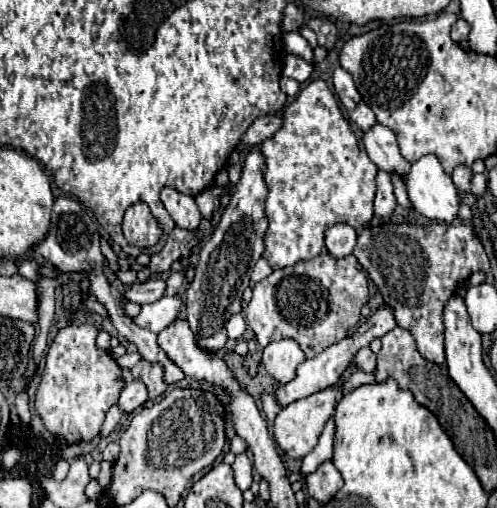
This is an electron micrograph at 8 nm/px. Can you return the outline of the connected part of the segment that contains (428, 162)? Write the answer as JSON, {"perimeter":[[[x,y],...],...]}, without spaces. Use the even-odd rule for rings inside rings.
{"perimeter":[[[425,155],[411,165],[405,175],[405,187],[413,209],[423,217],[443,223],[451,223],[457,217],[457,187],[435,155]]]}

